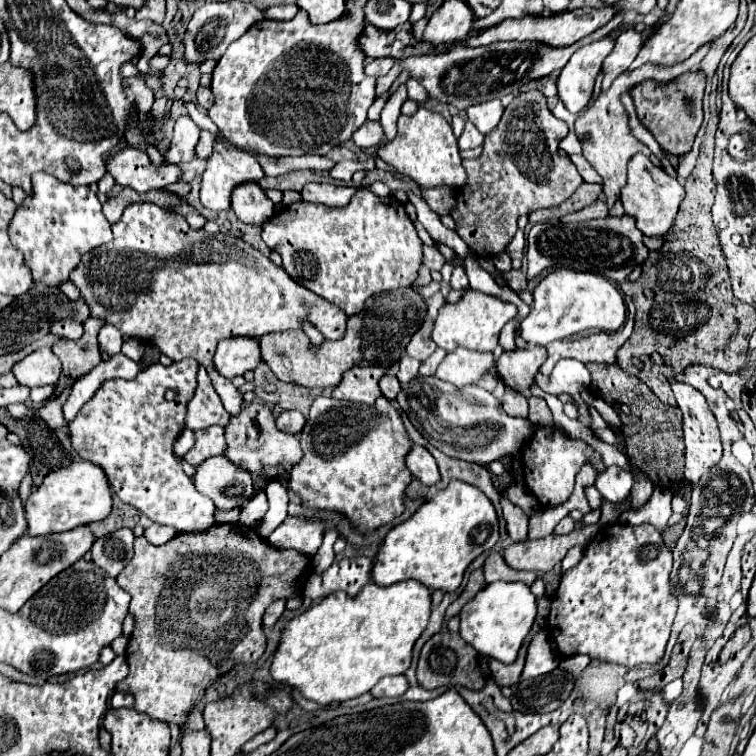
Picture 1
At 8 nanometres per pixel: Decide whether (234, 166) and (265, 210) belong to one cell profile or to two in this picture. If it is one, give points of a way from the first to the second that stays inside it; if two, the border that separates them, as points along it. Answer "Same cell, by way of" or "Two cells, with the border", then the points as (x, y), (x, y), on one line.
Two cells, with the border (231, 209), (231, 199), (232, 194), (234, 194), (234, 190), (238, 189), (240, 186), (246, 185), (247, 183), (258, 183)

